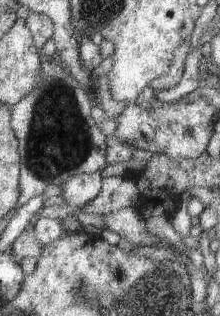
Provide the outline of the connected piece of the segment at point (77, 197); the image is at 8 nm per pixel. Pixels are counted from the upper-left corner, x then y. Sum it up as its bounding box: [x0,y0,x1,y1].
[61,172,103,210]

